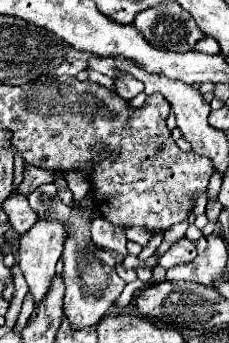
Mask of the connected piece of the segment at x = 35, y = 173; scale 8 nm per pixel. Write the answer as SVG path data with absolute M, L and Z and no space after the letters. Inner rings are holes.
M24 161L24 169L26 169L24 171L24 181L20 185L22 195L28 195L30 191L34 191L42 183L54 183L54 179L58 177L58 175L54 175L54 171L44 171L44 169L40 169L32 163L26 163L26 161Z

